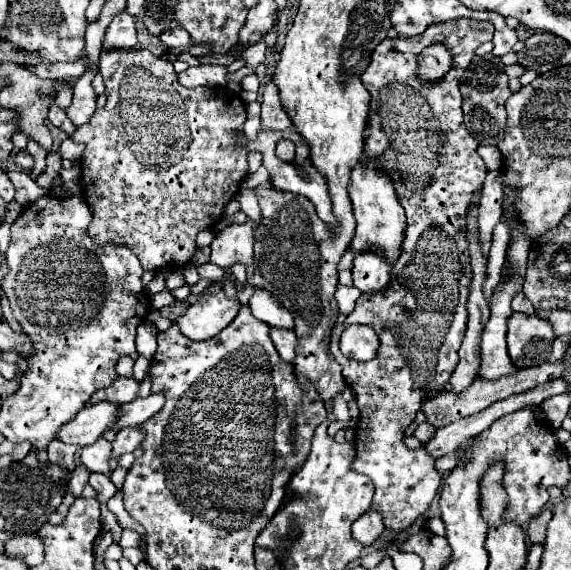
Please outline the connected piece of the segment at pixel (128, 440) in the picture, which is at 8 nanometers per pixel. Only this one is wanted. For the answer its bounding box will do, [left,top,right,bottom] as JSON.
[112,425,144,457]

